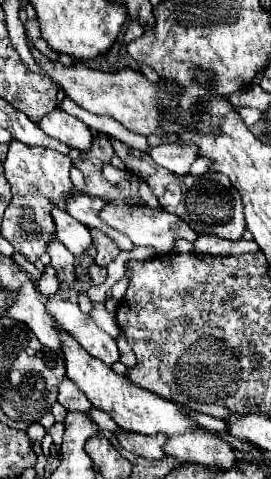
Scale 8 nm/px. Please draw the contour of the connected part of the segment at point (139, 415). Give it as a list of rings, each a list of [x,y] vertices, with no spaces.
[[[52,321],[52,327],[60,335],[60,345],[62,345],[62,353],[66,359],[68,377],[80,387],[80,391],[86,395],[86,399],[92,403],[92,407],[106,411],[118,427],[136,431],[136,433],[144,433],[144,435],[154,435],[158,431],[164,435],[176,435],[180,431],[190,431],[190,427],[198,427],[198,423],[190,421],[180,411],[180,407],[176,407],[174,403],[130,383],[130,379],[116,375],[110,367],[106,367],[104,363],[98,363],[98,359],[94,359],[92,355],[82,351],[82,345],[78,345],[78,341],[68,331],[64,331],[60,327],[60,323]]]

